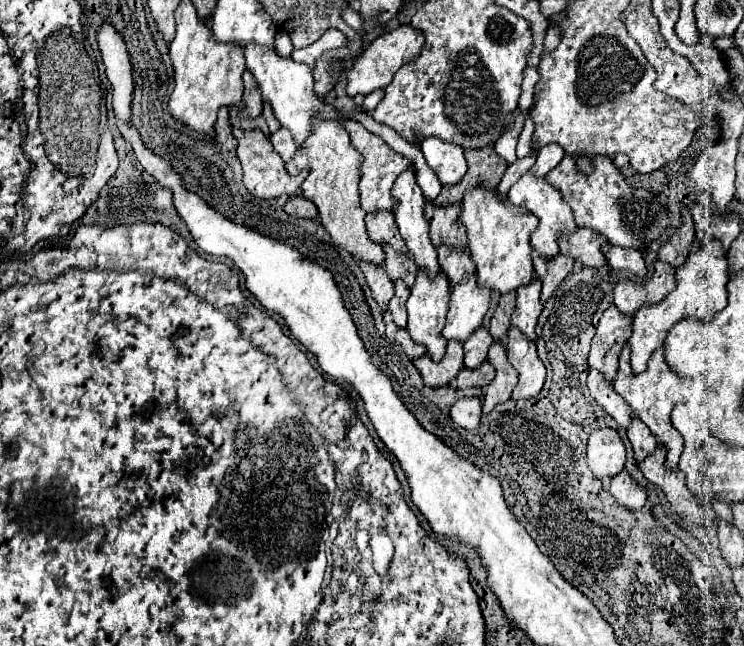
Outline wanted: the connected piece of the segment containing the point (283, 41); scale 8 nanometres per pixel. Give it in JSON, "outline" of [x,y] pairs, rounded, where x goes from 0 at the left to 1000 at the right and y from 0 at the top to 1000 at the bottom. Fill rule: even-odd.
{"outline":[[[374,46],[370,56],[371,79],[380,88],[390,88],[395,76],[392,65],[384,50]]]}

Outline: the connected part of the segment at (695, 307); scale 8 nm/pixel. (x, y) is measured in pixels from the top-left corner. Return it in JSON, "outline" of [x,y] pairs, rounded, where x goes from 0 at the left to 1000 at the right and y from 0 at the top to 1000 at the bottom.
{"outline":[[[950,375],[948,381],[942,381],[937,390],[929,390],[921,412],[907,418],[907,433],[910,433],[910,446],[897,455],[897,461],[886,471],[878,474],[864,474],[862,480],[853,483],[851,489],[851,517],[845,523],[845,536],[848,536],[848,567],[853,579],[862,579],[870,573],[870,560],[875,554],[875,548],[891,536],[899,511],[921,495],[921,492],[937,492],[942,498],[950,498],[953,492],[958,492],[964,483],[969,483],[977,474],[977,399],[974,399],[974,387],[966,381],[966,375]]]}

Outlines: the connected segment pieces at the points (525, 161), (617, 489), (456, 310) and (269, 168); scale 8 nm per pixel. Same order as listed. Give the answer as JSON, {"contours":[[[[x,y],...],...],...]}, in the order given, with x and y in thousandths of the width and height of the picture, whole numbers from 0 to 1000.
{"contours":[[[[706,241],[706,245],[695,245],[681,263],[679,263],[679,269],[676,269],[676,276],[673,276],[673,282],[671,282],[671,288],[668,288],[668,297],[671,297],[671,303],[673,307],[679,307],[679,300],[684,297],[684,291],[708,266],[708,263],[714,263],[714,257],[719,254],[719,248],[716,248],[716,241]]],[[[840,728],[821,743],[819,762],[821,762],[821,768],[832,780],[837,780],[840,786],[845,786],[848,793],[851,789],[862,789],[864,780],[867,780],[867,771],[870,771],[867,759]]],[[[638,427],[628,430],[628,437],[620,437],[617,443],[609,443],[595,520],[601,526],[625,529],[641,508],[647,508],[657,467],[657,449],[644,446]]],[[[327,201],[327,211],[321,214],[321,226],[319,226],[319,245],[327,260],[327,288],[335,294],[337,303],[351,307],[351,310],[375,307],[380,300],[397,303],[399,291],[405,288],[407,276],[413,272],[413,266],[405,266],[399,272],[388,272],[378,241],[367,232],[364,217],[351,201]]]]}

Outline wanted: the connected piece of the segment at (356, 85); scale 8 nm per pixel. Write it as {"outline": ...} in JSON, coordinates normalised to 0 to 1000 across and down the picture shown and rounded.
{"outline":[[[531,40],[520,50],[515,50],[512,56],[507,56],[477,93],[474,105],[466,111],[466,146],[469,149],[493,149],[504,139],[512,139],[517,133],[523,133],[528,127],[528,118],[534,115],[534,108],[550,96],[555,96],[558,90],[563,90],[563,80],[569,74],[569,53],[563,53],[560,46],[552,46],[552,40]]]}

